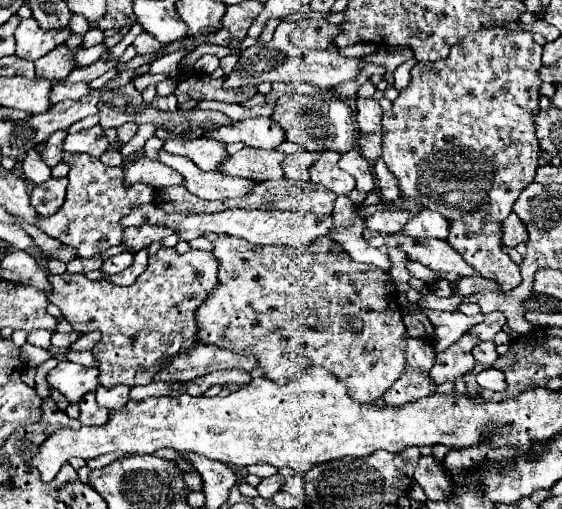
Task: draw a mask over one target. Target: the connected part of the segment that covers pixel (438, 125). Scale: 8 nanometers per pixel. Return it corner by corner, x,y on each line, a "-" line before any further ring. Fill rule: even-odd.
492,27
492,29
484,29
484,31
476,31
476,35
468,35
468,39
464,39
464,43
458,43
456,47
452,47
450,55
446,59
440,59
436,63
416,63
410,71
410,83
406,89
400,91
398,99
392,103
392,109
384,113
382,117
382,125
384,125
384,139
382,139
382,159
388,167
388,171
396,177
398,181
398,189
400,189
400,197
402,199
410,199
416,201
418,205
424,205
428,209
436,209
440,211
448,223
450,223
450,235
448,241
452,247
456,247
456,251
460,251
464,255
464,259
474,267
476,273
480,273
486,279
496,281
504,291
514,289
522,279
520,279
520,269
518,265
510,259
508,249
502,243
502,221
512,213
512,203
514,199
520,195
520,191
534,181
536,169
538,169
538,139
536,139
536,123
534,123
534,113
538,111
538,101
540,101
540,87
542,87
542,79
540,79
540,67
542,67
542,47
538,43
534,43
532,33
520,33
520,31
510,31
506,27

